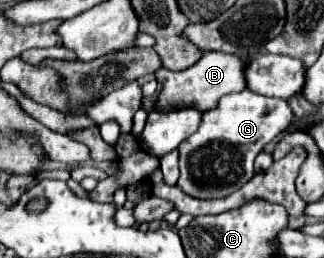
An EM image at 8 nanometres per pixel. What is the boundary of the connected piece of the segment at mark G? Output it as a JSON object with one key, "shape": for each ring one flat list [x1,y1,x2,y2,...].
{"shape":[[242,90,236,94,228,94,220,100,218,108,206,112,198,132,190,138,186,138,180,144,180,180,177,185,190,196,198,198,222,198,230,192,236,192,242,188,252,176,254,176,254,158,268,142,272,142,278,134,286,132,292,126,292,108,282,98,268,98,262,94,256,94,252,90]]}

